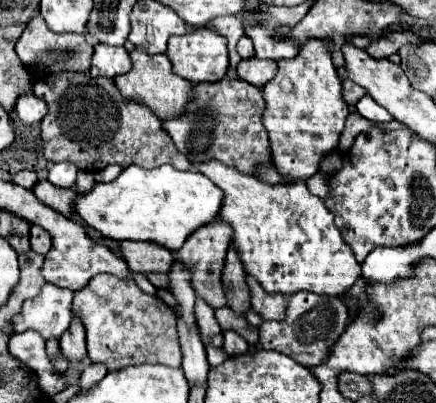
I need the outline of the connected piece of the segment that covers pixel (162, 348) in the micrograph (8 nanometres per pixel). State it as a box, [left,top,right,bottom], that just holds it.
[72,273,180,371]

